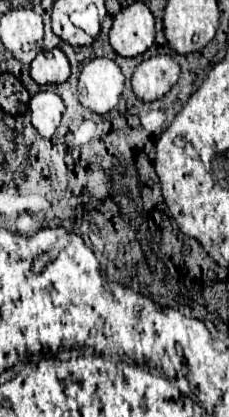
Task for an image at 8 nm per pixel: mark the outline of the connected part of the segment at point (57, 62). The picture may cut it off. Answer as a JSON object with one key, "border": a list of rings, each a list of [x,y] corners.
{"border":[[[60,49],[40,51],[30,65],[30,77],[40,85],[58,85],[70,77],[70,63]]]}

